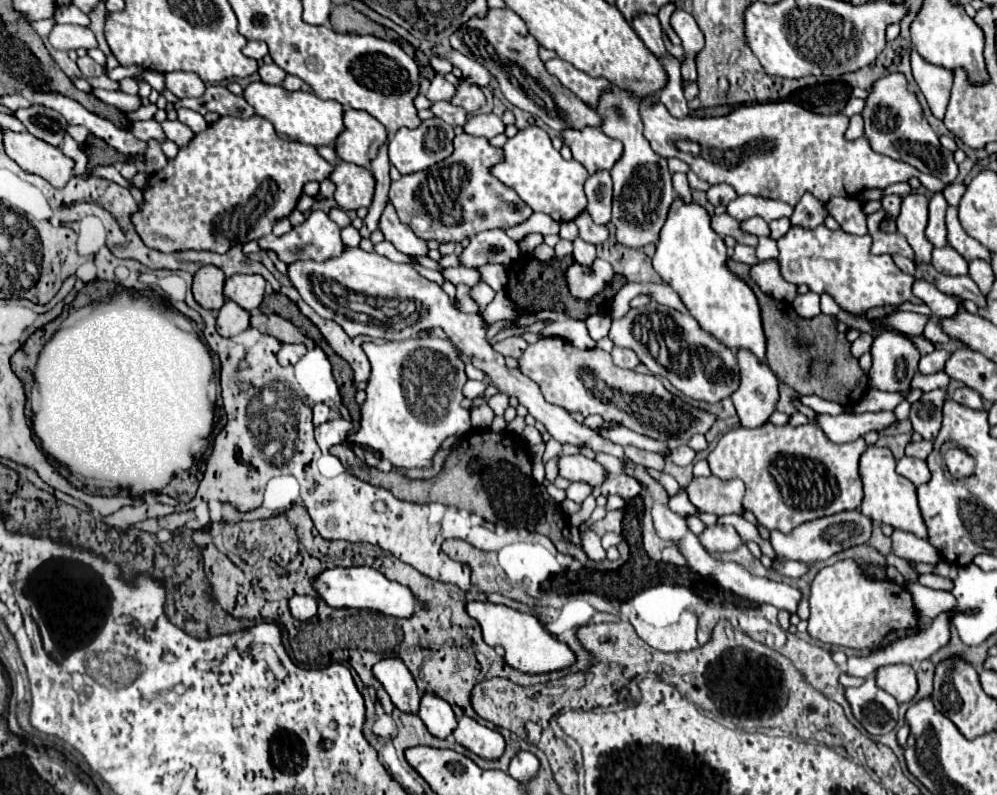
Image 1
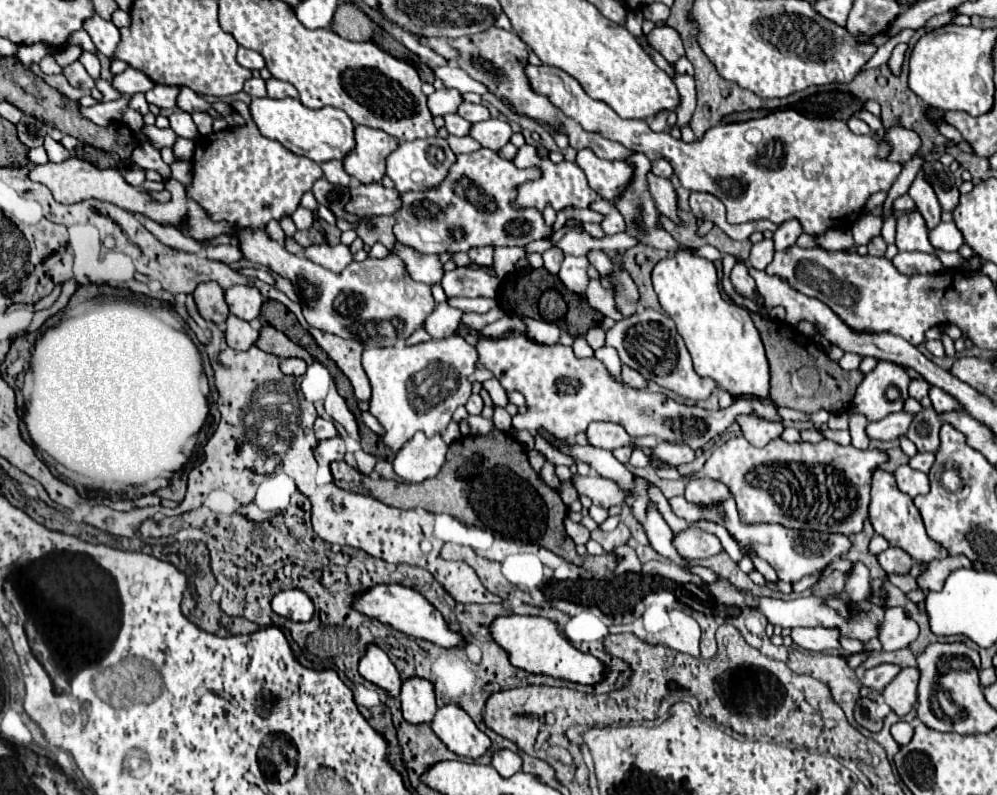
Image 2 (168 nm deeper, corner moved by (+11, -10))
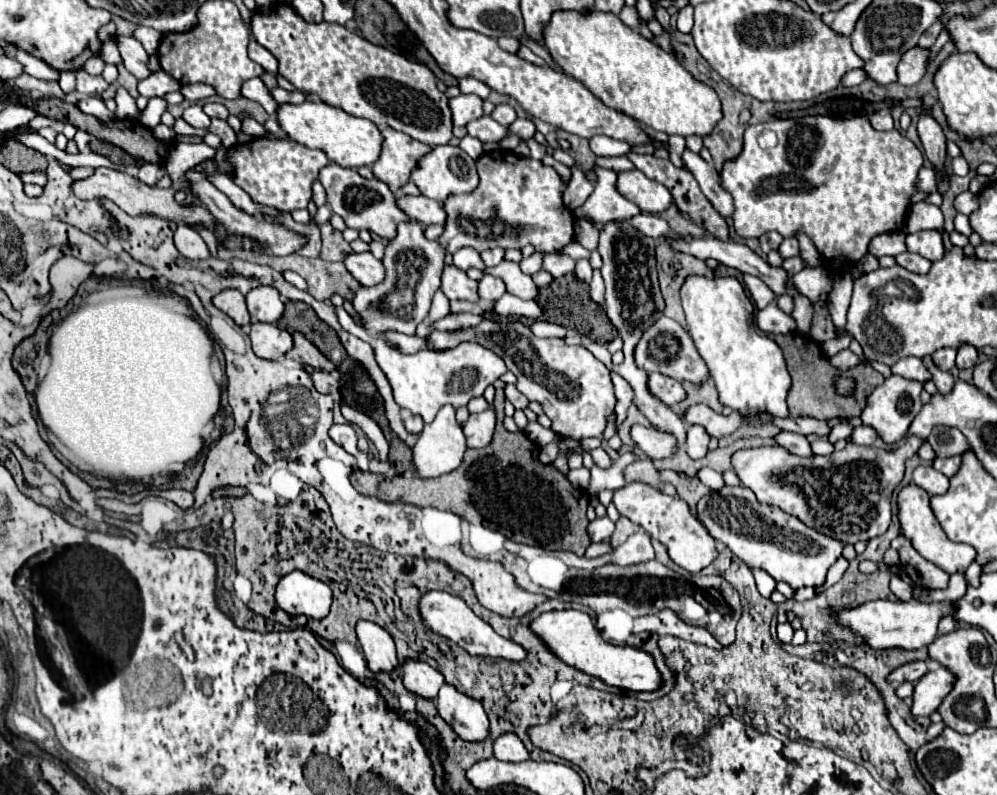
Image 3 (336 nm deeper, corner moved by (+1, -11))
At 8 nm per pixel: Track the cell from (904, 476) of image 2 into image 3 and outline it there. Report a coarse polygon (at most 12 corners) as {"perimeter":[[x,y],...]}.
{"perimeter":[[917,467],[913,483],[945,495],[949,479],[933,467]]}

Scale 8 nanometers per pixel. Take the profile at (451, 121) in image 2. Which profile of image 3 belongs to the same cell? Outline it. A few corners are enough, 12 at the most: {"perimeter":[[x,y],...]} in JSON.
{"perimeter":[[491,117],[467,125],[471,137],[499,143],[509,135],[507,127]]}

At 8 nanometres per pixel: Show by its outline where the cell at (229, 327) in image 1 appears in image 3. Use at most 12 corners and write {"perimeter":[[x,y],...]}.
{"perimeter":[[253,323],[255,355],[275,361],[293,347],[291,333]]}

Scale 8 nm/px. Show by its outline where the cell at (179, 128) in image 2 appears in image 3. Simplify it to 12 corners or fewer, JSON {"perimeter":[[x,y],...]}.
{"perimeter":[[201,103],[189,105],[183,113],[191,127],[207,129],[211,119]]}

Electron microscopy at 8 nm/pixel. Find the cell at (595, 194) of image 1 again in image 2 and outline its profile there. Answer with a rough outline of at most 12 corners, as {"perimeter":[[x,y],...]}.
{"perimeter":[[597,198],[589,204],[599,212],[599,222],[605,234],[625,230],[623,216],[605,200]]}

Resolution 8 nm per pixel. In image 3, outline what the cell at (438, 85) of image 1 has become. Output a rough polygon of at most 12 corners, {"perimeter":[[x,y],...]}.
{"perimeter":[[477,95],[449,99],[453,123],[459,127],[483,117]]}

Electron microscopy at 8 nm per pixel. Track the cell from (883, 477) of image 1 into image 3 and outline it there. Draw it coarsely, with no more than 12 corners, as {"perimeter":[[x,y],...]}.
{"perimeter":[[915,483],[901,489],[903,535],[931,563],[965,573],[971,545],[951,541]]}

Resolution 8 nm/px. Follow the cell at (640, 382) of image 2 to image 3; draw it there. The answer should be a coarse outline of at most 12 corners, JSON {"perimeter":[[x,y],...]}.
{"perimeter":[[649,373],[649,389],[667,405],[687,397],[683,383]]}

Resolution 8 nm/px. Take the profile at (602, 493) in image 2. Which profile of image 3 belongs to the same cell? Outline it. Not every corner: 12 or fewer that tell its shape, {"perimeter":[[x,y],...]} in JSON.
{"perimeter":[[645,483],[615,491],[621,515],[699,573],[715,539],[683,499]]}

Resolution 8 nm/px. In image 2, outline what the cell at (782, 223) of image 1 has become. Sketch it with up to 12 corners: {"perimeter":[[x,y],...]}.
{"perimeter":[[763,238],[751,248],[753,268],[765,270],[773,258],[773,240]]}

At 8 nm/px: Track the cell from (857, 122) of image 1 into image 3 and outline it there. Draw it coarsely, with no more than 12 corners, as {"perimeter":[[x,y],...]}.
{"perimeter":[[873,113],[869,117],[877,131],[893,129],[891,113]]}

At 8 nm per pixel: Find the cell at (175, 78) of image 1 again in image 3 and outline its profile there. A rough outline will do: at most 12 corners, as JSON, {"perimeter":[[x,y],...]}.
{"perimeter":[[207,103],[203,109],[209,117],[227,119],[227,107]]}

